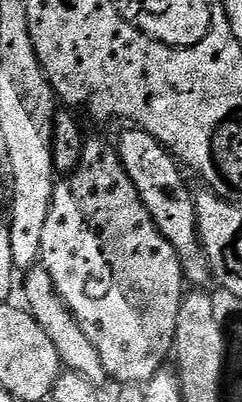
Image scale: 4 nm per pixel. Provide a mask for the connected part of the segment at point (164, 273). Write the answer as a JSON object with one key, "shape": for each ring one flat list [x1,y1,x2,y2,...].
{"shape":[[89,137,84,143,80,167,73,174,61,177,59,180,61,182,57,186,55,183,54,189,51,191,46,224,40,233,39,265,46,272,50,272,50,280,54,280,54,288,58,288,58,296,62,296,62,300,74,316,74,320,78,320,78,328,82,328,82,332,86,332,86,340,90,340,90,344,94,344,95,350,98,351,98,357,102,360,102,368,106,368,109,379,113,383,116,381,116,384,125,386,146,384,159,370,165,369,167,362,164,361,167,358,169,361,176,344,178,312,186,293,184,269,180,267,180,261,170,240,166,240,166,236,162,236,162,232,158,232,146,204,142,204,142,200,134,188,130,176,126,176,126,168,120,163,120,155,109,143,107,146,100,138]]}

